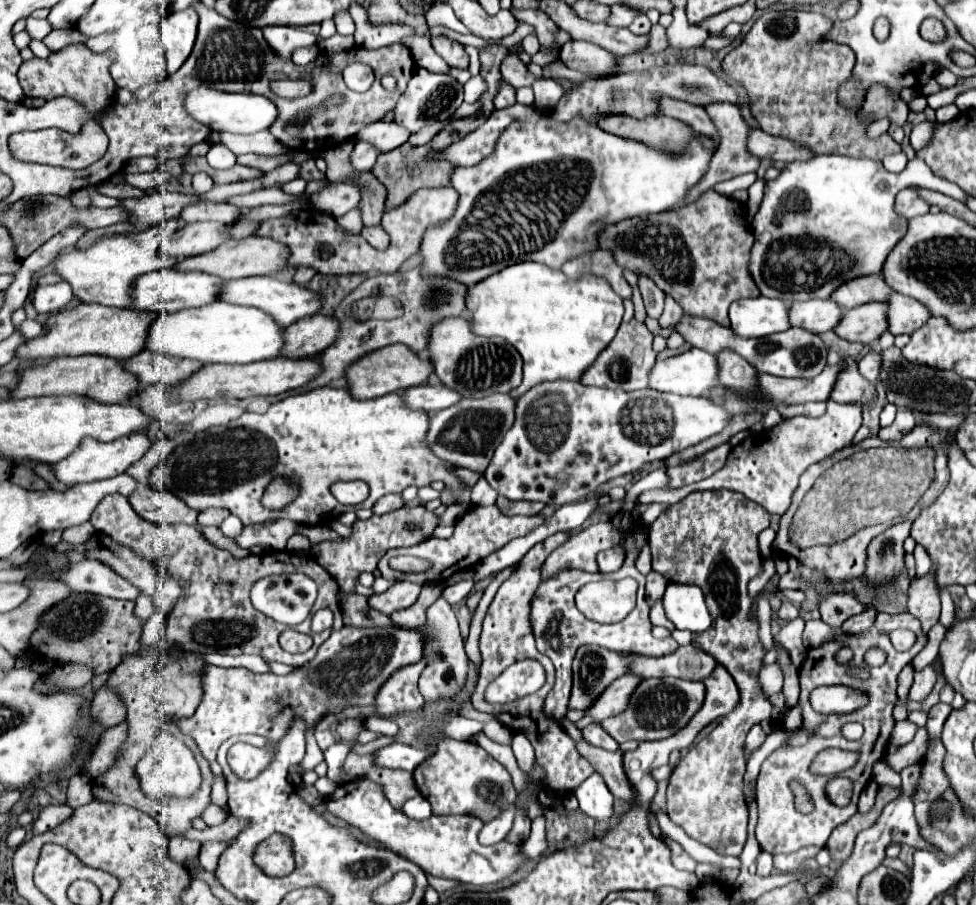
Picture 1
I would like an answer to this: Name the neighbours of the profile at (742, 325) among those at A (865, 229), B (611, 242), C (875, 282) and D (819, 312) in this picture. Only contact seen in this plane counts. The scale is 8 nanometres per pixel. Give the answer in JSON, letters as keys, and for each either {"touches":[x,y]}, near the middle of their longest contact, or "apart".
{"A":{"touches":[774,297]},"B":{"touches":[734,302]},"C":"apart","D":{"touches":[788,314]}}

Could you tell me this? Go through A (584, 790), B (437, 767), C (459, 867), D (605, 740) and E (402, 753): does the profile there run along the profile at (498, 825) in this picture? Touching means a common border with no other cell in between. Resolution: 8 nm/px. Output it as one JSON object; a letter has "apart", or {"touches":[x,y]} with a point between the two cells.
{"A":"apart","B":{"touches":[500,814]},"C":{"touches":[482,842]},"D":"apart","E":"apart"}

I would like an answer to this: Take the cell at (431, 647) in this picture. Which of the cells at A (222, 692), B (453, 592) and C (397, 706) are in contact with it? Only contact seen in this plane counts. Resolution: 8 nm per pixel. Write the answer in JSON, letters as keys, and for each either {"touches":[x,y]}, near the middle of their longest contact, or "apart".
{"A":{"touches":[423,642]},"B":{"touches":[446,601]},"C":{"touches":[418,680]}}

